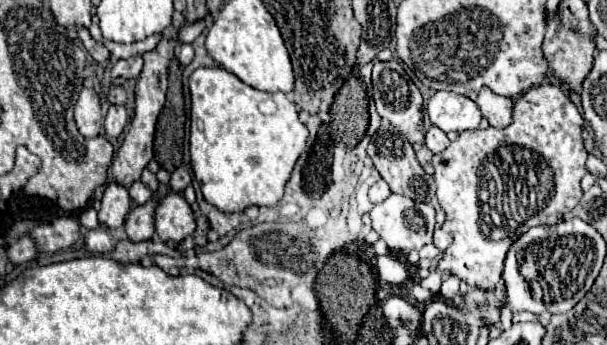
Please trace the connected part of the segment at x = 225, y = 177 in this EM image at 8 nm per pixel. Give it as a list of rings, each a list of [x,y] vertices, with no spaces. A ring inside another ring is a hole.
[[[199,68],[189,78],[191,88],[191,168],[209,204],[223,214],[243,212],[249,206],[275,206],[291,172],[305,150],[309,130],[297,118],[297,106],[283,92],[261,92],[243,84],[223,68]]]

